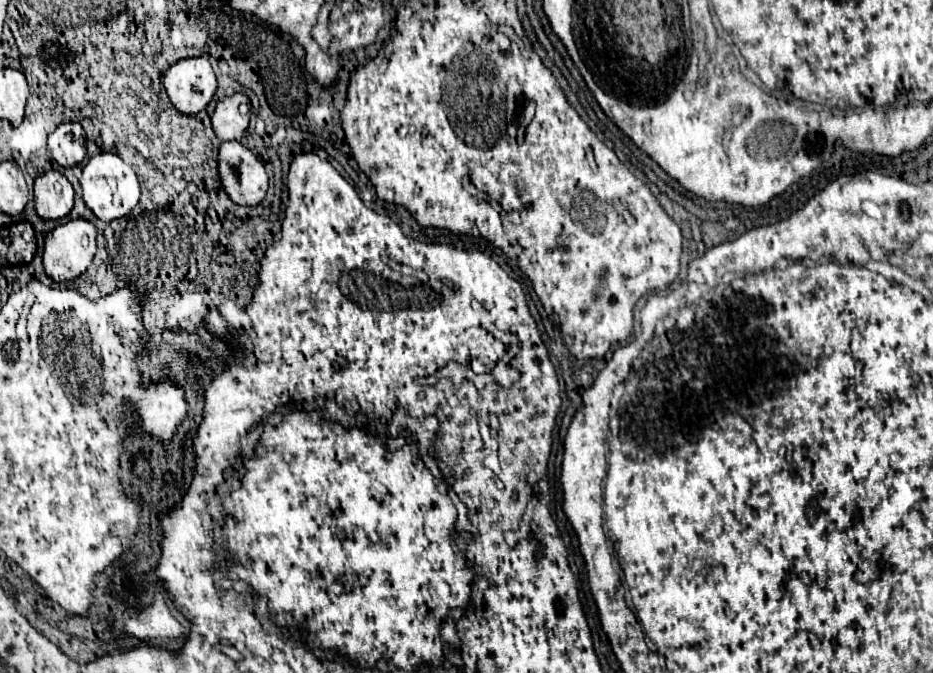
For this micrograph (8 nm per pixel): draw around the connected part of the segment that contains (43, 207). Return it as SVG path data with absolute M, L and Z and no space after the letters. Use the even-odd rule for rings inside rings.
M48 171L36 177L34 183L34 207L44 221L56 221L66 217L74 205L74 189L70 181L58 173Z

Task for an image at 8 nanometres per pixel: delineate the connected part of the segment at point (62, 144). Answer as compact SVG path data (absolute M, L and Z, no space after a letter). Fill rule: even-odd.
M62 123L48 135L48 151L60 167L76 167L86 157L86 133L78 123Z

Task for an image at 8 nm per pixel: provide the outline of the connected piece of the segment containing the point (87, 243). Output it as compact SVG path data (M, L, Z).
M74 219L58 225L44 239L44 271L56 283L68 283L78 279L90 267L96 253L96 227L86 219Z

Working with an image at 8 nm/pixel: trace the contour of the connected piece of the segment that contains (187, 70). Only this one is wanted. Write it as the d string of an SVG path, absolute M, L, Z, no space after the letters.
M204 57L182 59L166 71L164 89L180 113L196 115L212 101L216 75Z

